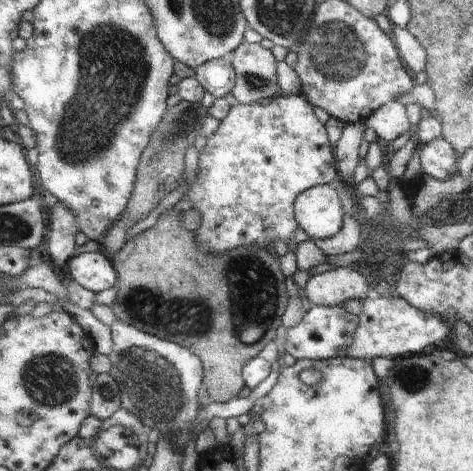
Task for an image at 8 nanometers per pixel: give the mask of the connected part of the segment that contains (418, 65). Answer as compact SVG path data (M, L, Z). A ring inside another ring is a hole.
M394 24L390 25L392 29L392 41L402 65L412 76L423 72L426 56L418 40L410 32L407 32L405 28L400 28Z

